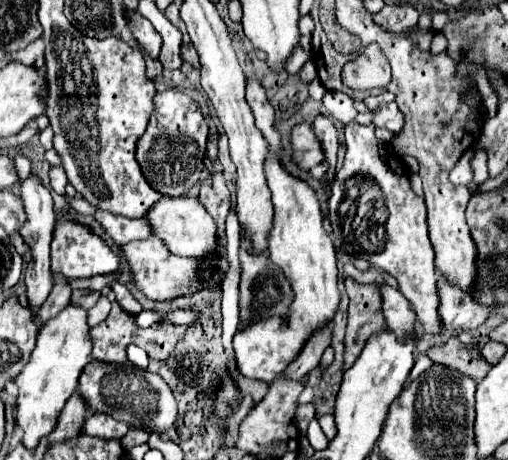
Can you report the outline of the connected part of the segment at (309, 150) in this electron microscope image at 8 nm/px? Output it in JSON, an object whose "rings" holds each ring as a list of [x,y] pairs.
{"rings":[[[300,123],[294,127],[292,149],[294,149],[294,159],[300,169],[312,169],[314,165],[324,161],[322,145],[318,143],[314,129],[308,123]]]}

